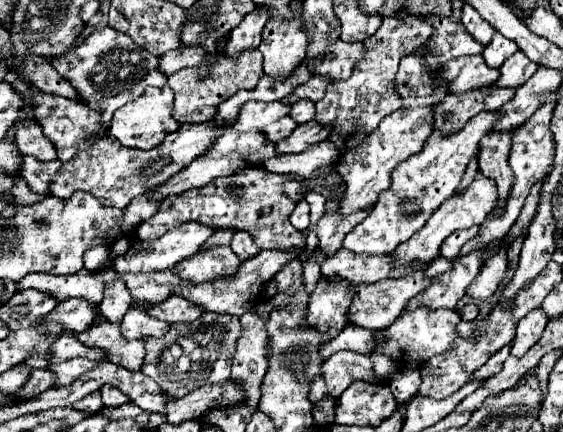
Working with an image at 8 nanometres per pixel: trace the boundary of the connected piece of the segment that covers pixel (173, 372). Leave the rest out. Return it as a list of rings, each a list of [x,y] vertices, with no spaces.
[[[206,311],[192,323],[170,325],[164,337],[144,339],[146,357],[140,371],[160,383],[162,391],[168,391],[168,395],[178,399],[198,387],[228,381],[236,339],[240,339],[240,319],[236,319],[236,315],[216,315]]]

